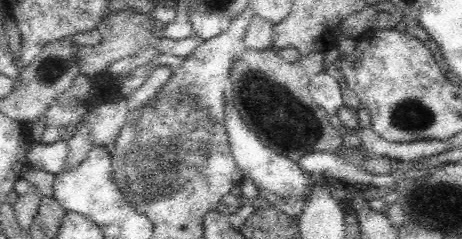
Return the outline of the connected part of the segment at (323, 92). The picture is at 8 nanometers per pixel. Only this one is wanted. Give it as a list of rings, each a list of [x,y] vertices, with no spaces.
[[[326,70],[315,75],[309,84],[309,92],[314,102],[324,110],[329,117],[337,115],[342,101],[340,84]]]

